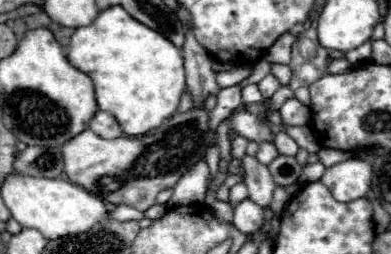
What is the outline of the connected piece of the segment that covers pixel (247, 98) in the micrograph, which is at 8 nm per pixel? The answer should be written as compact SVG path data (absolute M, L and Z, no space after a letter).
M255 84L243 88L243 102L245 104L255 104L255 102L261 102L261 100L263 100L263 96L261 96L261 92Z

